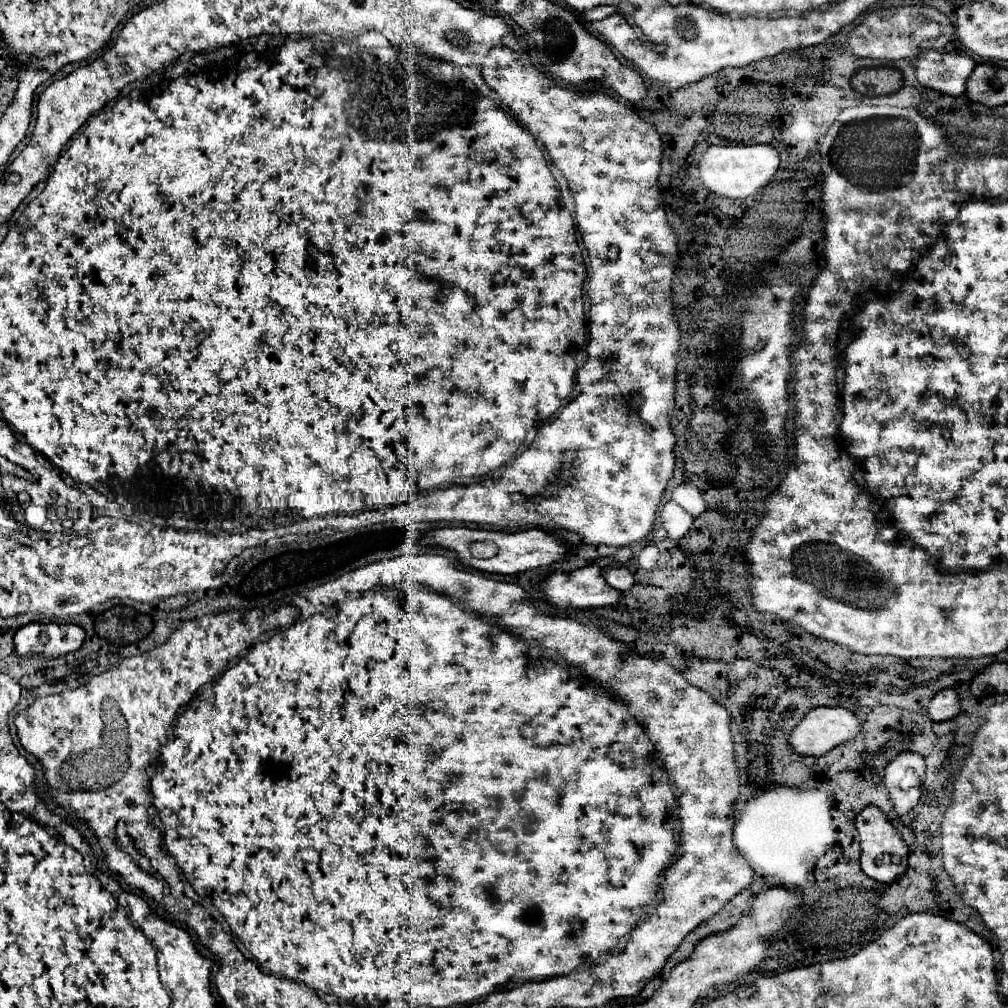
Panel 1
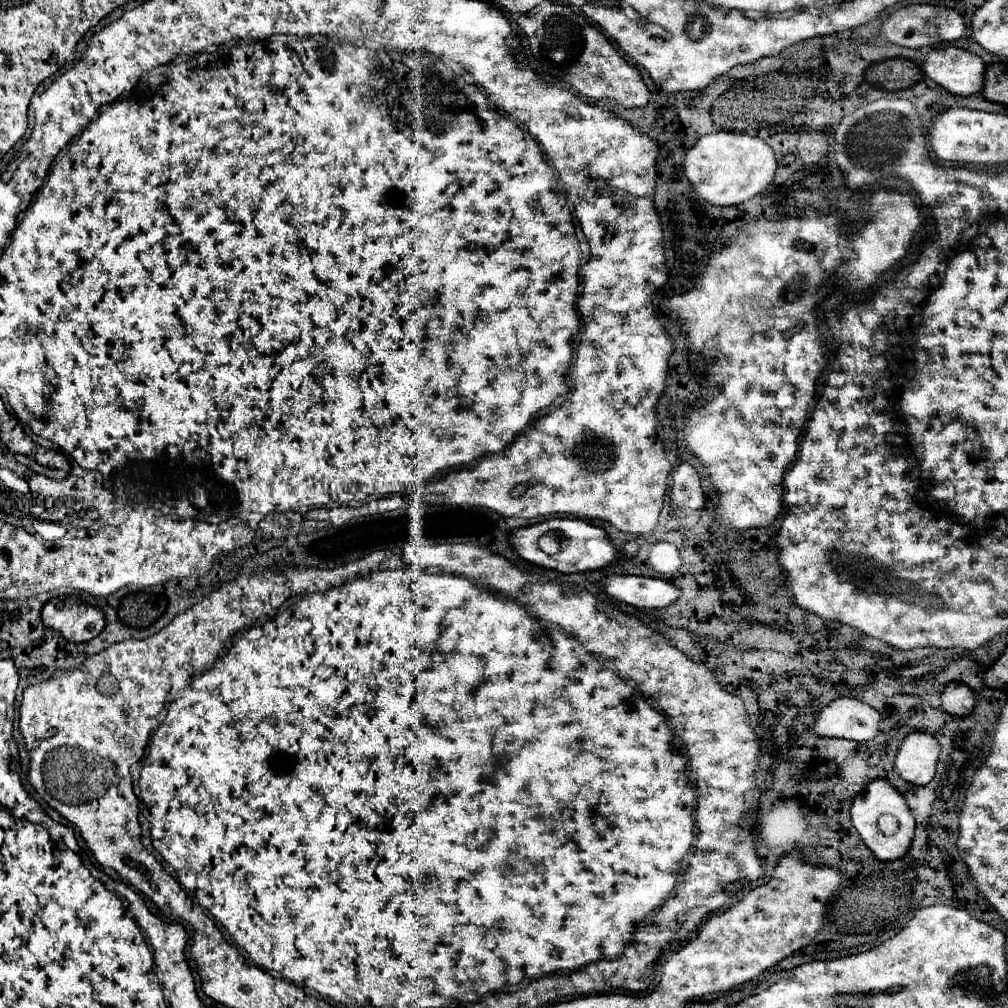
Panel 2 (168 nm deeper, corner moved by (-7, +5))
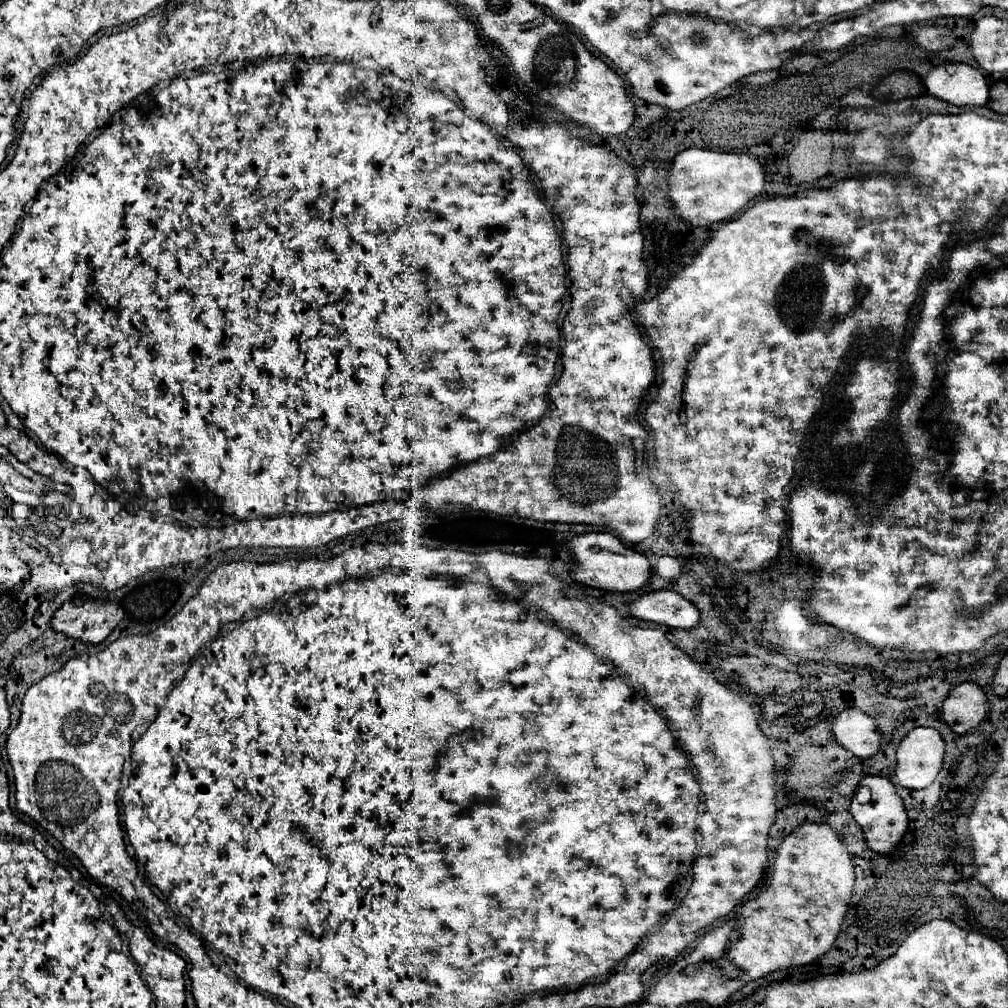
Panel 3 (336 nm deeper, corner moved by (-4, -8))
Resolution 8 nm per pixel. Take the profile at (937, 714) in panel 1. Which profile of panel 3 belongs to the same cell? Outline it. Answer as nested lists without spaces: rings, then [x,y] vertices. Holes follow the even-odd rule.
[[[974,682],[958,684],[944,702],[942,720],[956,732],[968,734],[974,730],[988,714],[990,706],[984,690]]]

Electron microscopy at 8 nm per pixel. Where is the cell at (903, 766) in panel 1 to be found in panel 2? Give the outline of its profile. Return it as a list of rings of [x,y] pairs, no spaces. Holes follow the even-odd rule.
[[[911,733],[901,743],[895,769],[901,779],[911,785],[923,787],[935,777],[935,765],[939,757],[939,743],[927,733]]]

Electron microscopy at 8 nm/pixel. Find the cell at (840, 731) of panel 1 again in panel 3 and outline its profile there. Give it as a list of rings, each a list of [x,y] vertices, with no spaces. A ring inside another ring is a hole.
[[[844,708],[834,722],[834,738],[854,756],[866,760],[880,750],[882,734],[868,714],[858,708]]]

